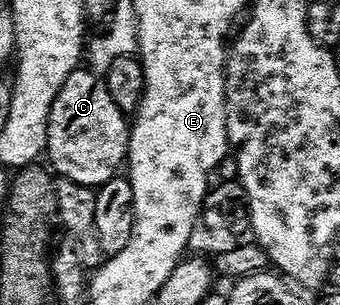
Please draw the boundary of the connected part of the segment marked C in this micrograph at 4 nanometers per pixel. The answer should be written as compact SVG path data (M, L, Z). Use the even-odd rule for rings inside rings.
M78 67L62 83L48 116L48 148L46 157L52 160L51 168L65 181L79 185L99 187L121 172L128 156L130 121L126 113L114 103L105 78L88 67Z

